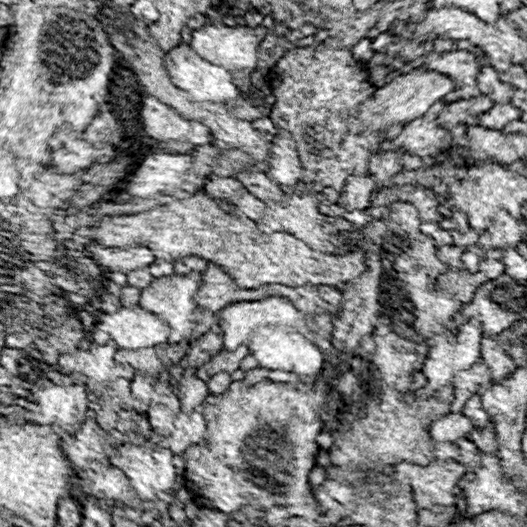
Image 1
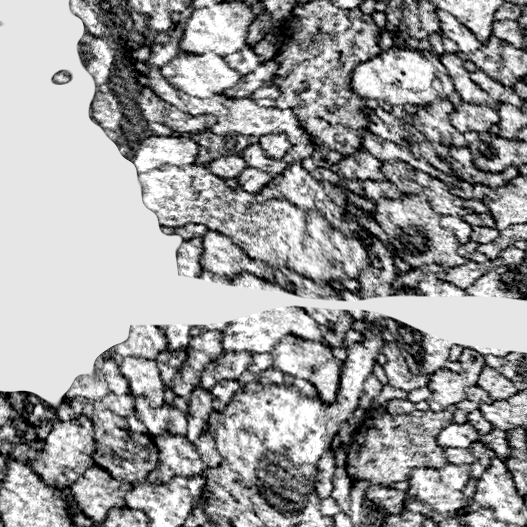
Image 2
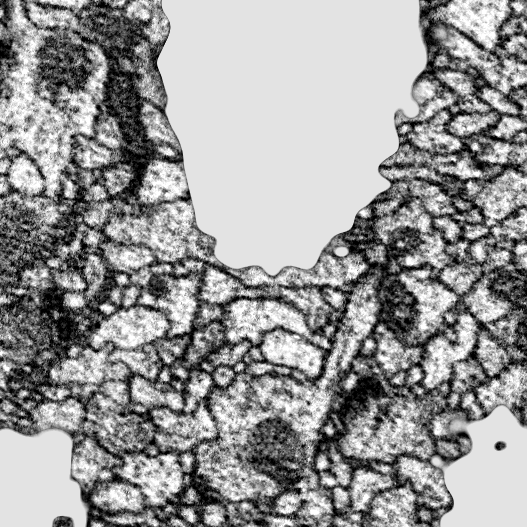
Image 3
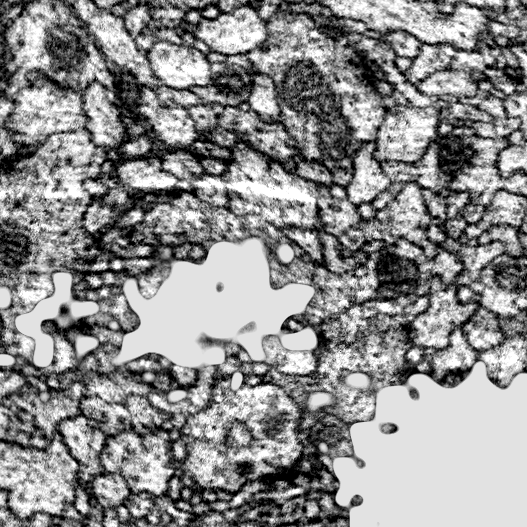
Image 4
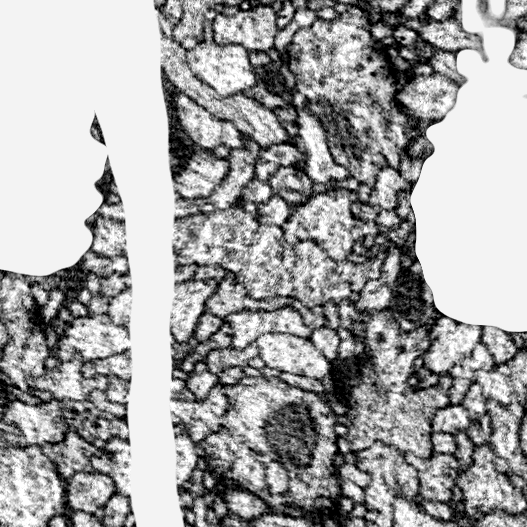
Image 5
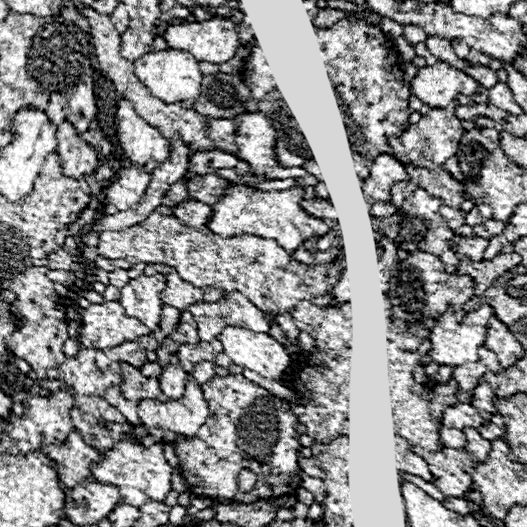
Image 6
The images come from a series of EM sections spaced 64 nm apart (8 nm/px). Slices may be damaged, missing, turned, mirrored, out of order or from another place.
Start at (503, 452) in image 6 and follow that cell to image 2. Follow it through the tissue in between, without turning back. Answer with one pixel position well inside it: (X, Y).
(496, 490)

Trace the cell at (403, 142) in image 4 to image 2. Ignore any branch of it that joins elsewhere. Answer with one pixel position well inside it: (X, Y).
(434, 124)

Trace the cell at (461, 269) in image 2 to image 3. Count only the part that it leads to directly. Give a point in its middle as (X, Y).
(460, 278)

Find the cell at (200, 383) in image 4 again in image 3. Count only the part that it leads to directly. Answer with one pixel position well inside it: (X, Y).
(188, 430)

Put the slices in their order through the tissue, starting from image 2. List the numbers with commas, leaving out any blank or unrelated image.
2, 3, 1, 5, 6, 4

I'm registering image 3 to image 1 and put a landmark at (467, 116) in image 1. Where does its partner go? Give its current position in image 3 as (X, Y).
(474, 127)

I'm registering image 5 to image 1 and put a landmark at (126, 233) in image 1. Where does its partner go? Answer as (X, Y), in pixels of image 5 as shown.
(111, 239)

